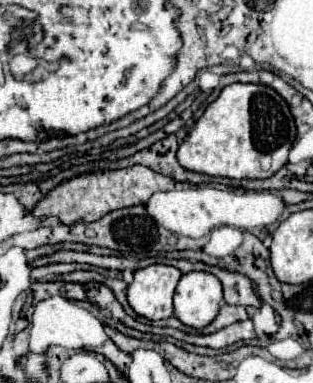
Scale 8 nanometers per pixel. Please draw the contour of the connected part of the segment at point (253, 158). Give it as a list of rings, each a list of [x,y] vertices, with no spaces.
[[[231,84],[225,86],[215,102],[207,106],[203,116],[195,122],[195,128],[183,140],[177,158],[185,170],[201,172],[207,176],[221,176],[233,180],[263,180],[273,176],[281,166],[287,164],[287,154],[295,142],[295,120],[289,112],[287,102],[269,86],[263,84]]]

